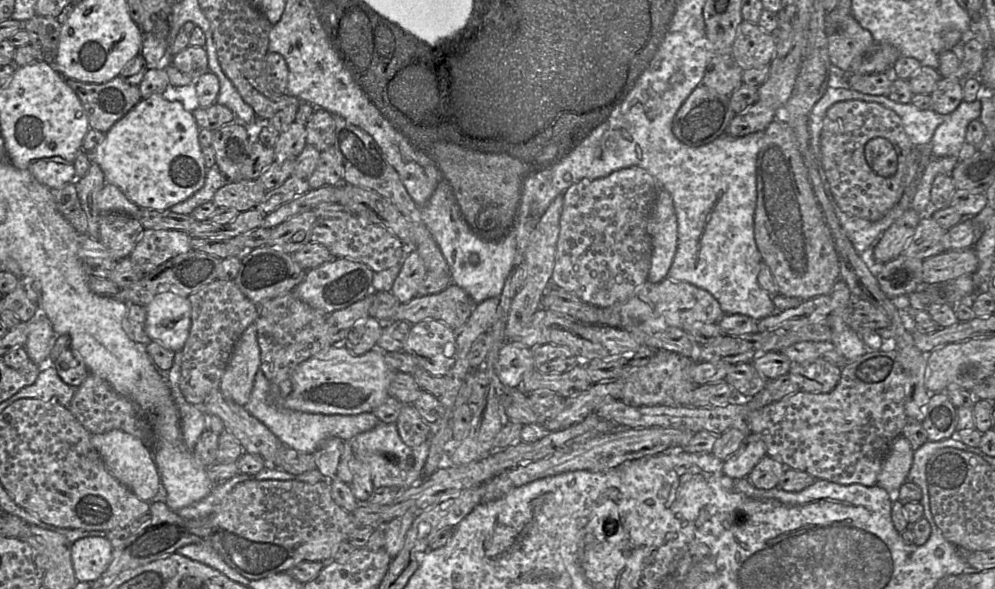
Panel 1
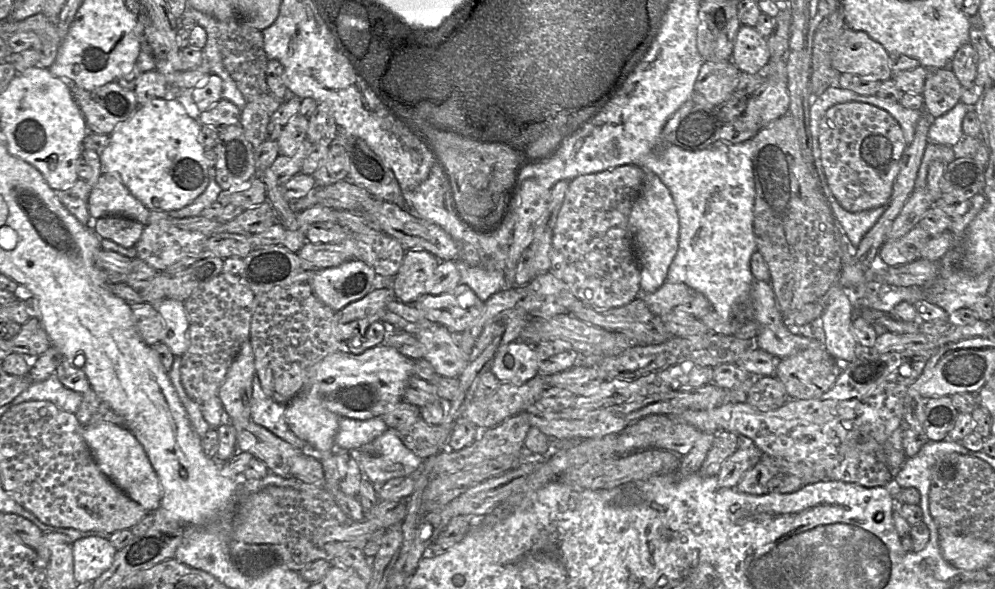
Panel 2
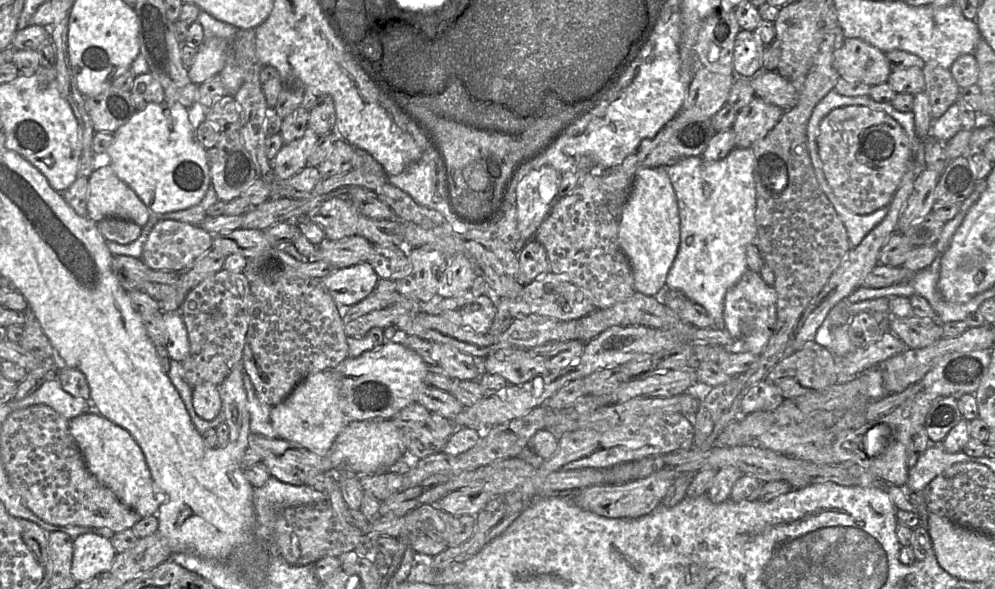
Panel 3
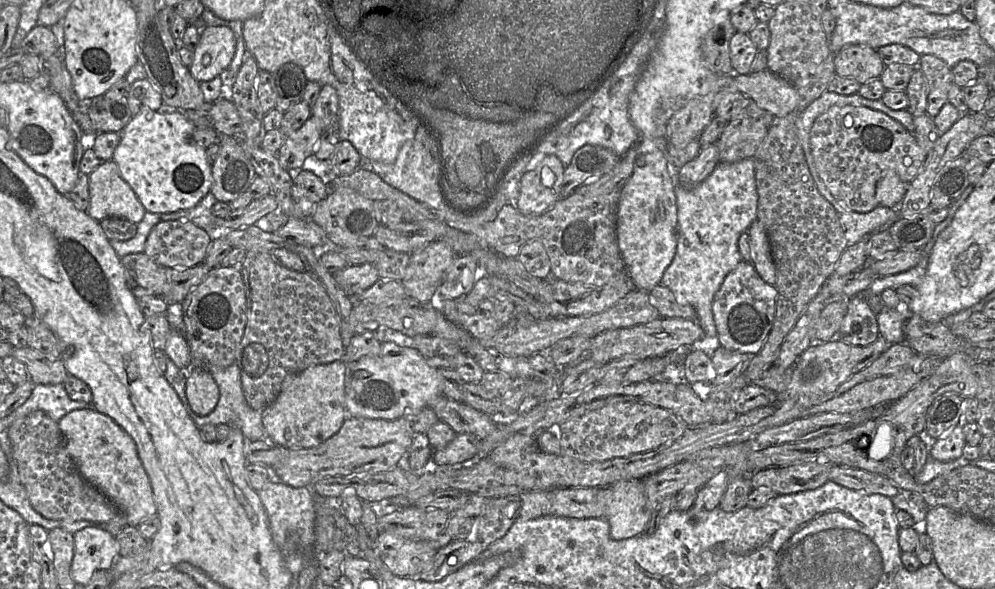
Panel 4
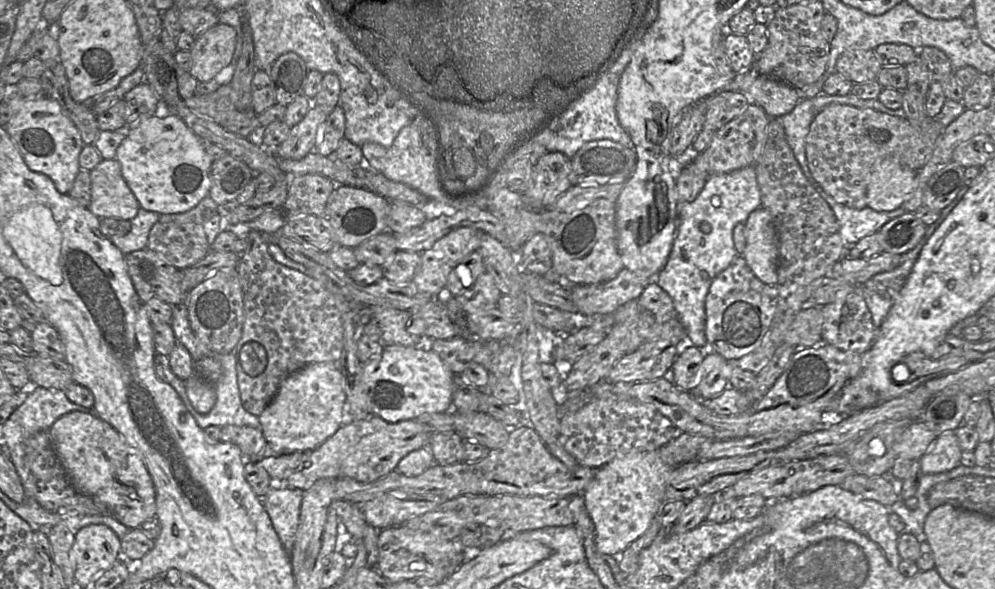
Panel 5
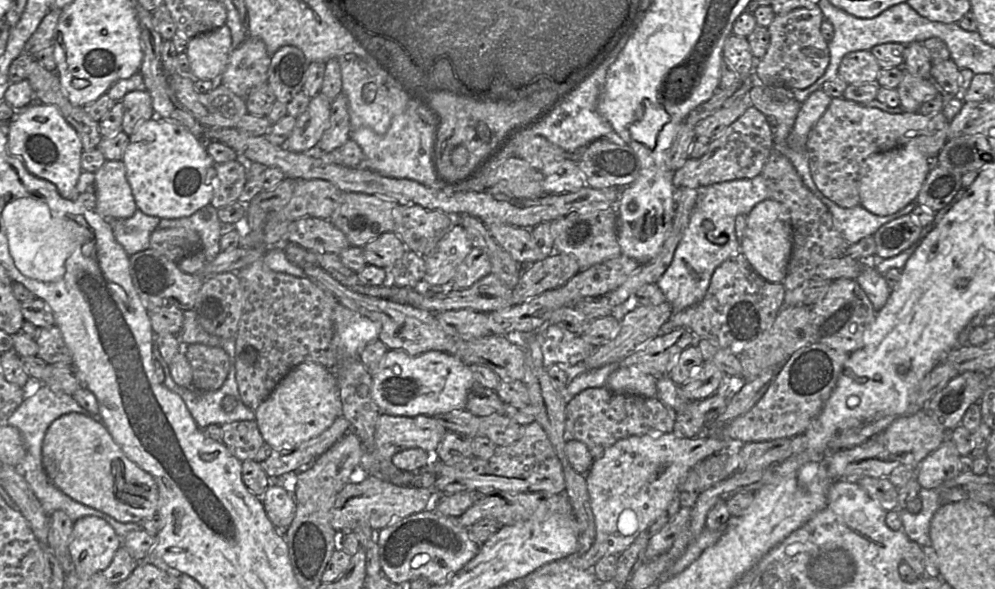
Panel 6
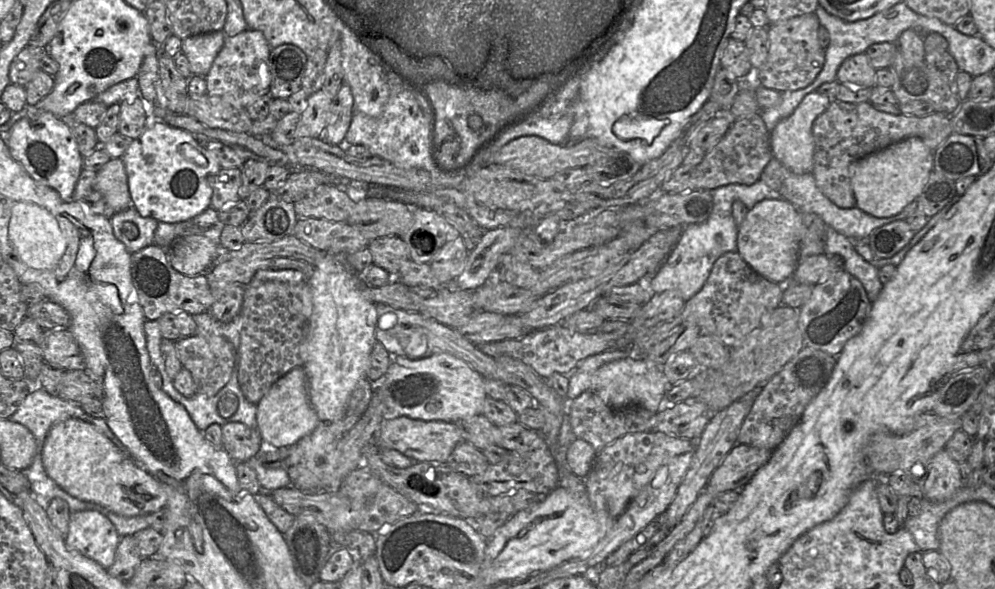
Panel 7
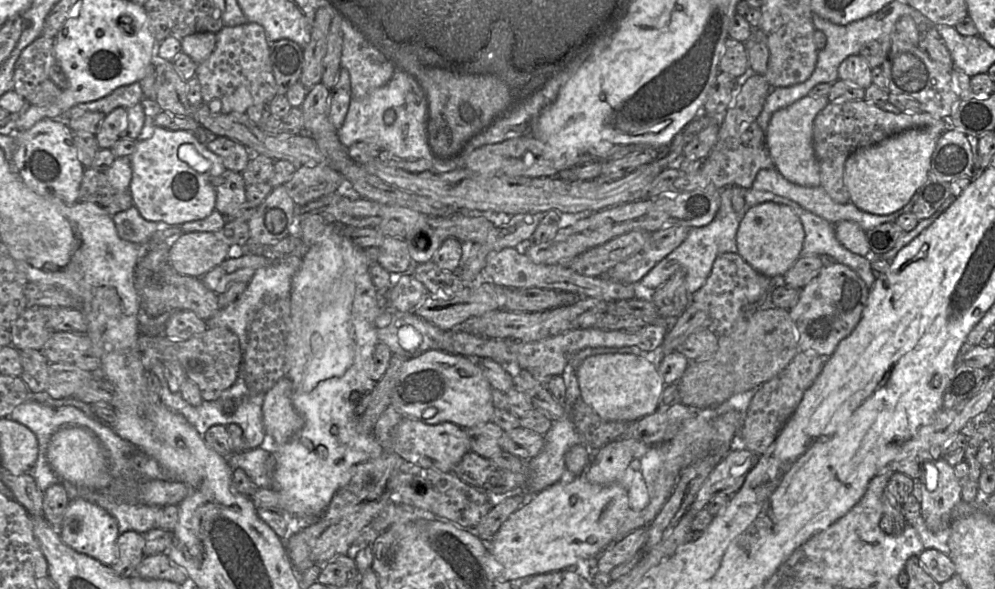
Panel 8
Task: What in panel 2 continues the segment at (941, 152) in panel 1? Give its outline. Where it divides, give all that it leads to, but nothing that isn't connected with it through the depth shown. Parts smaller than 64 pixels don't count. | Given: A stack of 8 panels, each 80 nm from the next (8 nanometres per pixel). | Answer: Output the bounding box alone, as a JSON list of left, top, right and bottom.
[928,101,974,147]

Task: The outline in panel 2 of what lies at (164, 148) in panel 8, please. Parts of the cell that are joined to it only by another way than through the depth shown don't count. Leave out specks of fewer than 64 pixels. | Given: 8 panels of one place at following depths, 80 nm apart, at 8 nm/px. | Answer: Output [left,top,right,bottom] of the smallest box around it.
[99,98,213,211]

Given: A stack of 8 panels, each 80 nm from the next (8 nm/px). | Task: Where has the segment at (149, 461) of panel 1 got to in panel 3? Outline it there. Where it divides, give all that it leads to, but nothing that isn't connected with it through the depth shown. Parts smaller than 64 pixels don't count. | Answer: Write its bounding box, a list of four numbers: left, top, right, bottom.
[69,409,163,518]

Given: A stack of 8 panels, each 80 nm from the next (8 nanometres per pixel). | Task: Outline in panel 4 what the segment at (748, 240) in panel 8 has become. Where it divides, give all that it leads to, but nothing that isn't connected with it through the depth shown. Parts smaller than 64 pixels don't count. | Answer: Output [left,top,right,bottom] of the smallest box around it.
[747,219,776,286]

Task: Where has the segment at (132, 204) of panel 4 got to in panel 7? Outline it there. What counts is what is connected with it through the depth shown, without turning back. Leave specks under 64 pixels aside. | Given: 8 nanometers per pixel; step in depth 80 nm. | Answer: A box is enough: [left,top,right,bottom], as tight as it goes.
[96,158,131,212]

